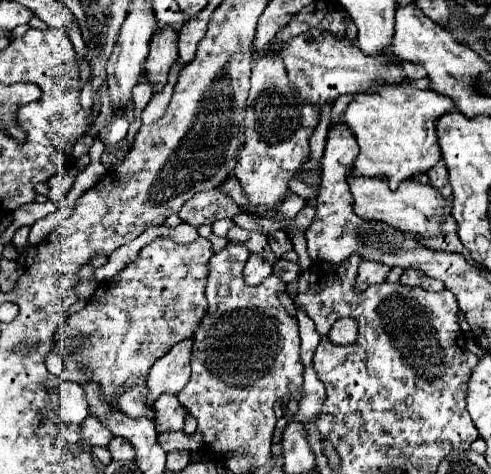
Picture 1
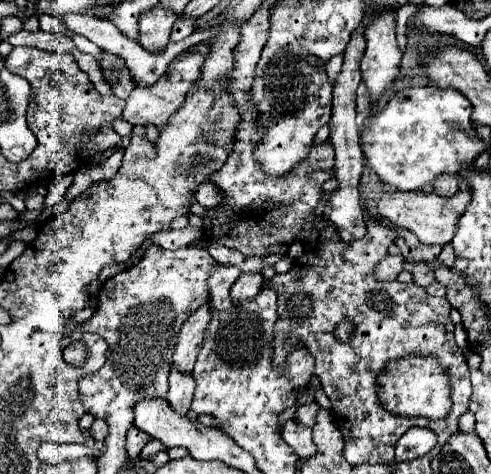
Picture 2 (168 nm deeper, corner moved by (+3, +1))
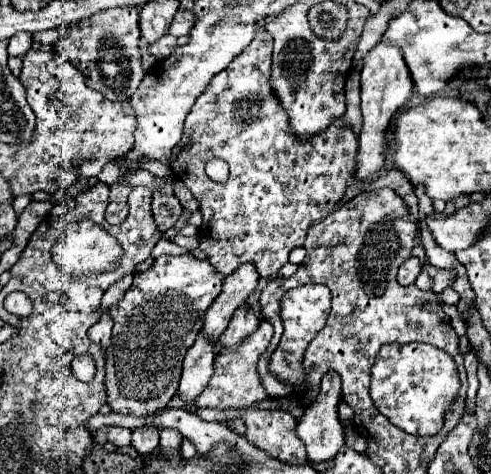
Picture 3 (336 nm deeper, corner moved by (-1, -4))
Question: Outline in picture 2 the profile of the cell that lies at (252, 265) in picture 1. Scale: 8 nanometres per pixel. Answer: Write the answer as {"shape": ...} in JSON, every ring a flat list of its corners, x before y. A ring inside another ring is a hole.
{"shape":[[240,274,240,278,234,282,232,294,230,294,230,296,236,300,234,304,252,300,252,298,260,292,262,284,264,284,262,274]]}

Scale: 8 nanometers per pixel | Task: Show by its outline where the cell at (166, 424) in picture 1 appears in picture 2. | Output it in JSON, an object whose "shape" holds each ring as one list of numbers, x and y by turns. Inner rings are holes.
{"shape":[[176,368,170,370,170,390,166,400,178,414,186,414,190,410,190,402,194,396,194,378,182,376]]}

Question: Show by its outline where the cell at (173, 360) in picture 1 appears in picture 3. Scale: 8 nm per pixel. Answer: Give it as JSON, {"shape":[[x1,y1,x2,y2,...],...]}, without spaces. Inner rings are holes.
{"shape":[[250,263,240,265,234,273,230,273,226,277,222,293,208,307,206,319,202,325,202,333,206,335,206,339,210,343,216,343,220,339,220,335,226,331,226,325,228,325,234,309,238,309,238,305,242,305,242,301,248,299,248,295,258,285,258,279,260,279,260,275,256,273,254,265,250,265]]}

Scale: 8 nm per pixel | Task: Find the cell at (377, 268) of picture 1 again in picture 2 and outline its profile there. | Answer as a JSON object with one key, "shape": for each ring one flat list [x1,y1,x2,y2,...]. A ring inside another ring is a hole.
{"shape":[[390,254,390,256,386,256,380,264,378,264,378,268,376,268,376,278,378,280,396,280,398,278,398,274,402,272,402,268,404,268,404,256,402,254]]}

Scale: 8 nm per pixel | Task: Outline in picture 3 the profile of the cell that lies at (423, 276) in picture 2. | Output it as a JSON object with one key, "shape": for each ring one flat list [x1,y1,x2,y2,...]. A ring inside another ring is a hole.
{"shape":[[438,269,434,273,434,277,432,277,432,291,434,293,440,293,446,287,450,287,452,285,452,277,454,277,454,273,450,273,448,269]]}

